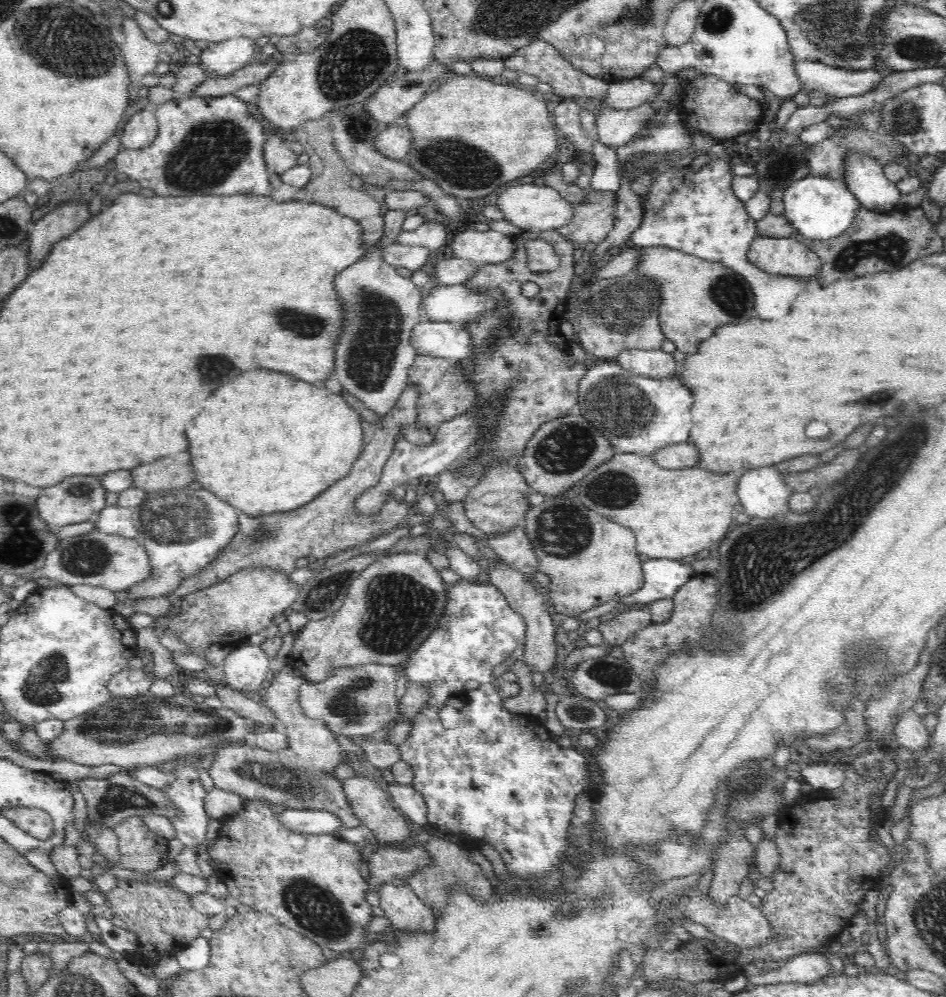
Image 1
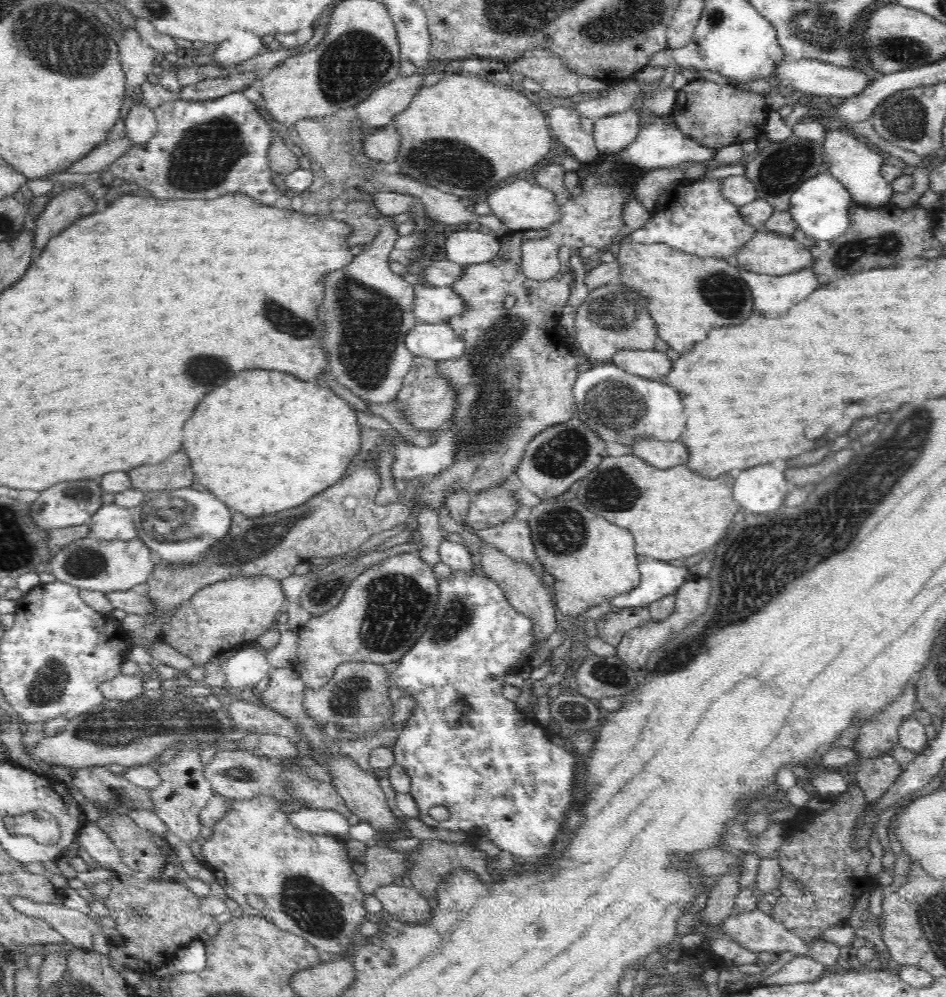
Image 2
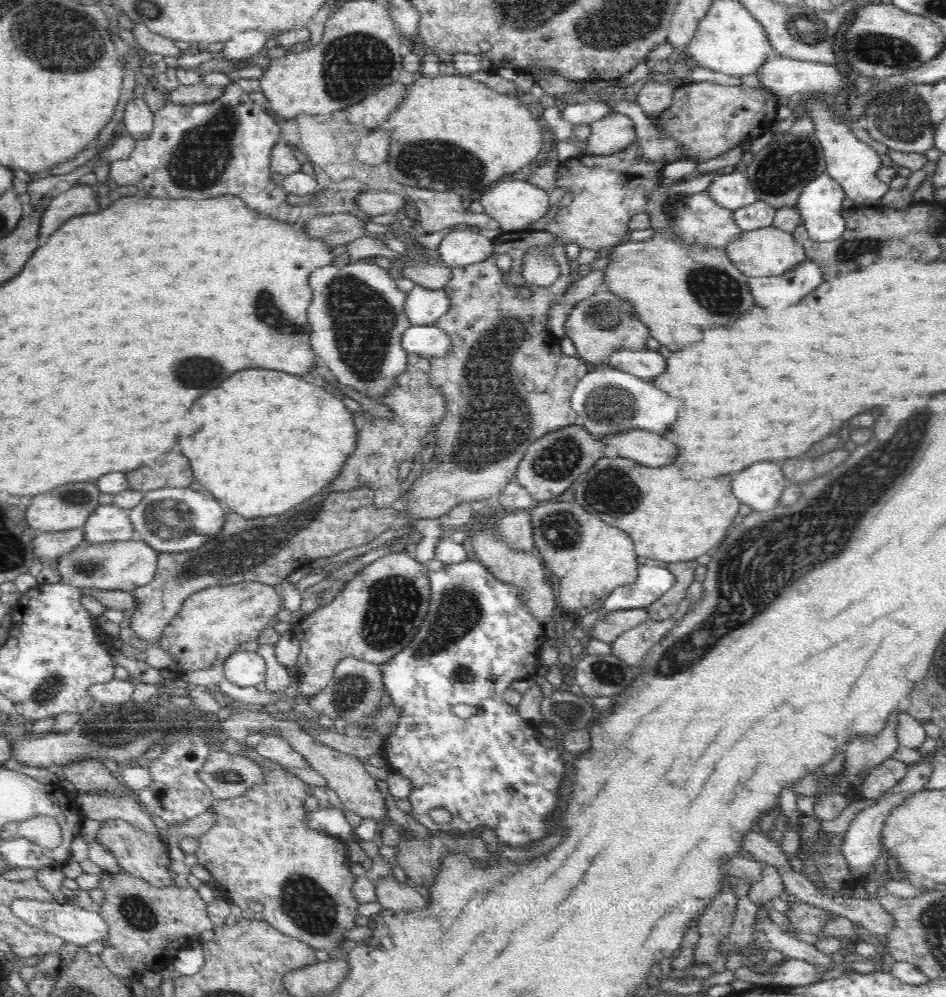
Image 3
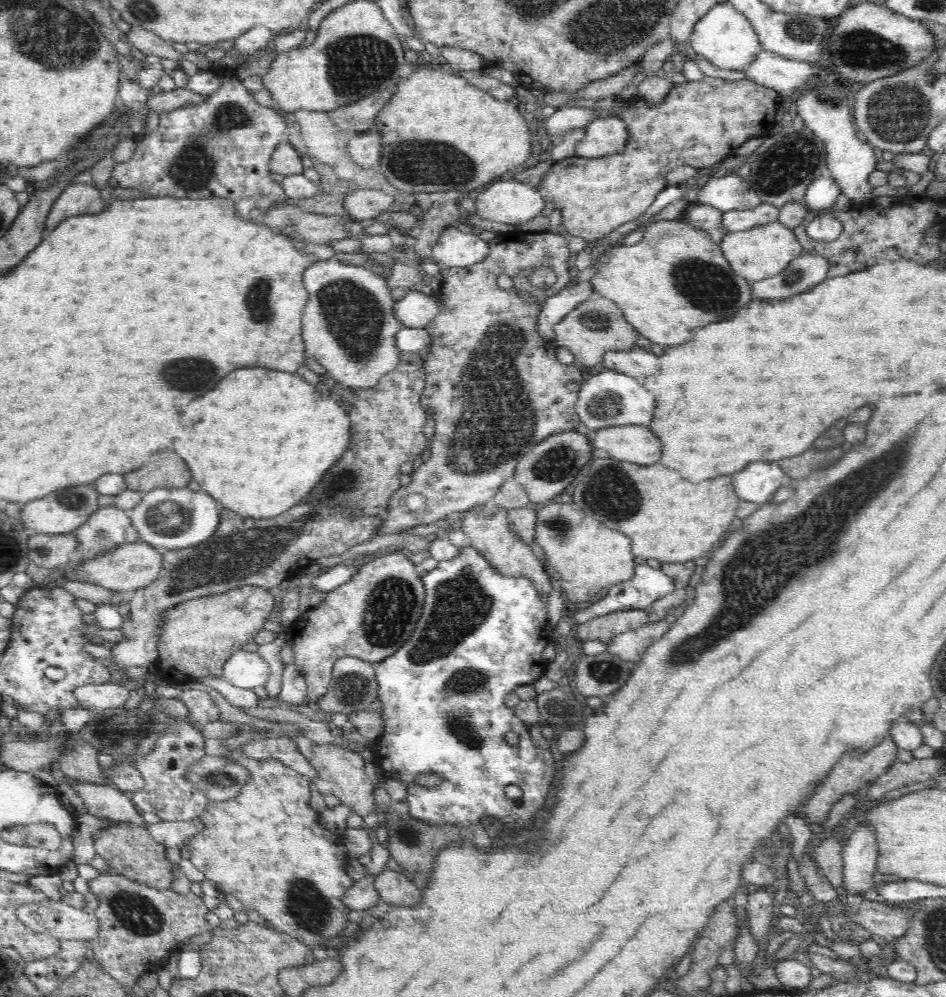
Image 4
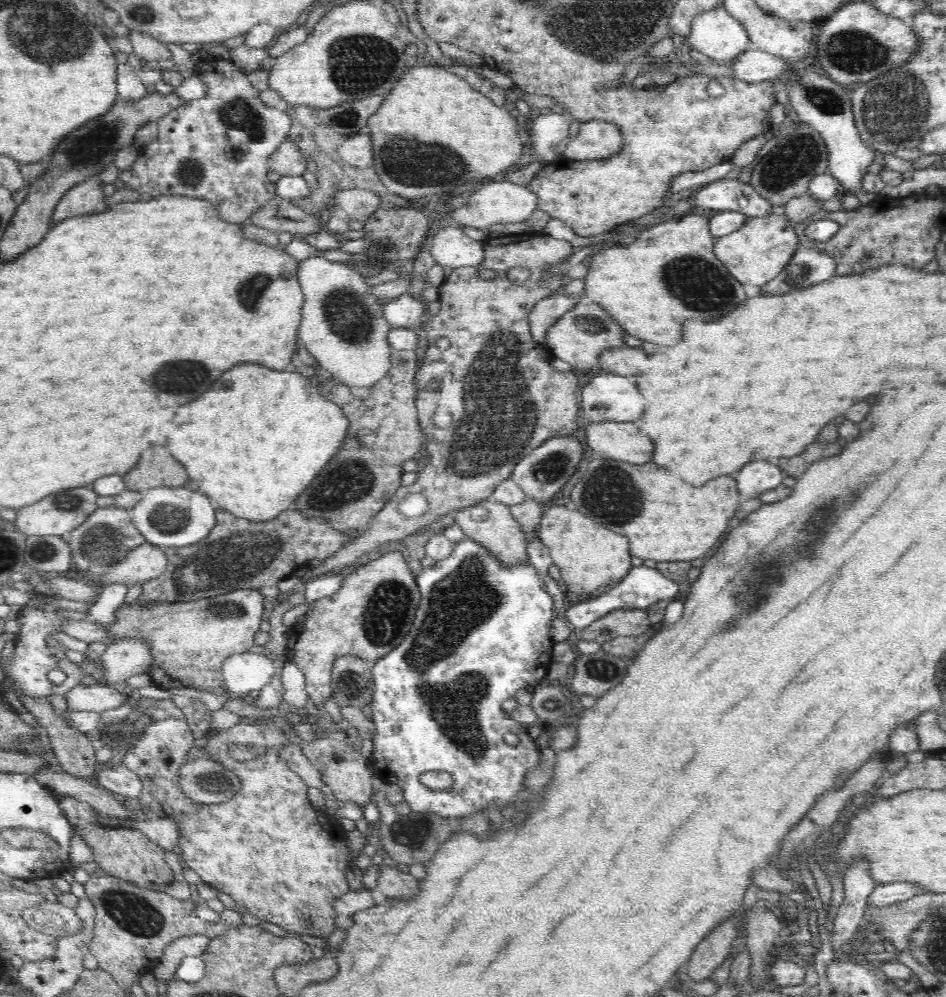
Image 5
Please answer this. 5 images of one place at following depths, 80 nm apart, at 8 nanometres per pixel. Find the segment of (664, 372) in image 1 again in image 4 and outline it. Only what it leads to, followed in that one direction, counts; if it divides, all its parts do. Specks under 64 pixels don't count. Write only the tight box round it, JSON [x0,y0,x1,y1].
[600,347,658,378]

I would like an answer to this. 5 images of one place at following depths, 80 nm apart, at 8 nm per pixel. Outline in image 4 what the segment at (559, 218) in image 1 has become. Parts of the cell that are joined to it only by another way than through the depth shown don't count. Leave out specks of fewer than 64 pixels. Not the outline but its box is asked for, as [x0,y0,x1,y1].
[473,180,545,226]

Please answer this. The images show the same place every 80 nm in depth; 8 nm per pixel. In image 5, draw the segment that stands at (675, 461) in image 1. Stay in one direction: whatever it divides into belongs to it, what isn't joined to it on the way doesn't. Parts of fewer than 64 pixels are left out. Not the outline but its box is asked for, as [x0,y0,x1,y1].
[584,422,654,464]

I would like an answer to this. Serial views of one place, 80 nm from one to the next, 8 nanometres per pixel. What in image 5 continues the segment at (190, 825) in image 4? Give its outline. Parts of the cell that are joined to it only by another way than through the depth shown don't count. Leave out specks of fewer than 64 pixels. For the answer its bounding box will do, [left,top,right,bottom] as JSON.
[120,818,180,851]

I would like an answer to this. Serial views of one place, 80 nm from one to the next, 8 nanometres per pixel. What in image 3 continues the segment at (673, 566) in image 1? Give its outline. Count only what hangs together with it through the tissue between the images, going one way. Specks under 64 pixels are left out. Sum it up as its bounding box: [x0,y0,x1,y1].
[600,562,677,613]

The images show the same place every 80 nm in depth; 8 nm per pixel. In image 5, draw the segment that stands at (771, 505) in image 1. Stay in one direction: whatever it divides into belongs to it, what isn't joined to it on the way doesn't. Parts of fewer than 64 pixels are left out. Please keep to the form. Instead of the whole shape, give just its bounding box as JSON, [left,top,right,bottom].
[734,462,784,498]

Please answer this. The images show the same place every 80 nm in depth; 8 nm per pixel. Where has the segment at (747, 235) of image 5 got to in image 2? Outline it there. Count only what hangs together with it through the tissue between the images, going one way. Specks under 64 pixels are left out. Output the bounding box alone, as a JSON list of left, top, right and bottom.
[735,230,814,277]

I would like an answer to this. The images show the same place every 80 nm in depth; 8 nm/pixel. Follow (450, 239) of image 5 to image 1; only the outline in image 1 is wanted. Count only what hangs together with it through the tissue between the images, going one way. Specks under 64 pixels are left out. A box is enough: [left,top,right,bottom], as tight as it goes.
[451,229,515,265]

